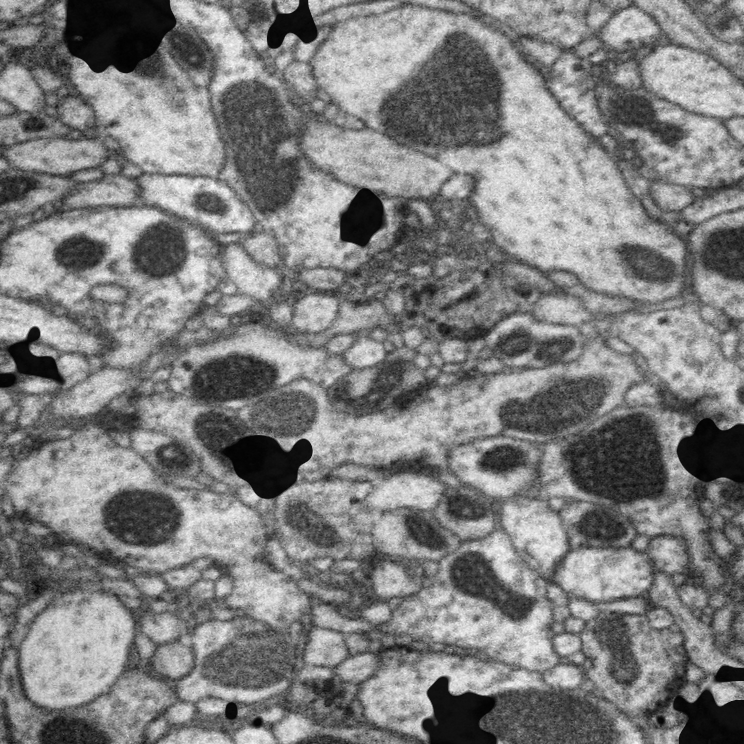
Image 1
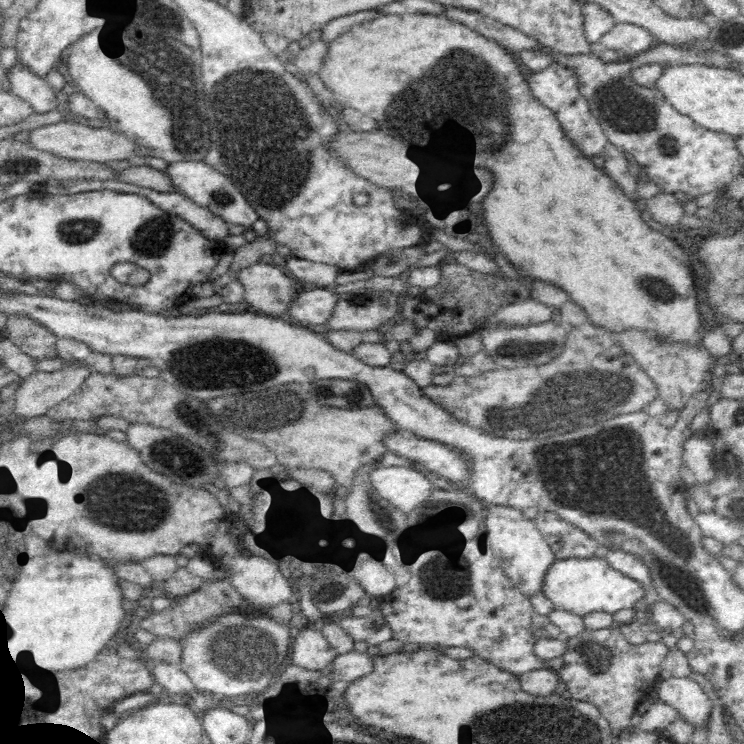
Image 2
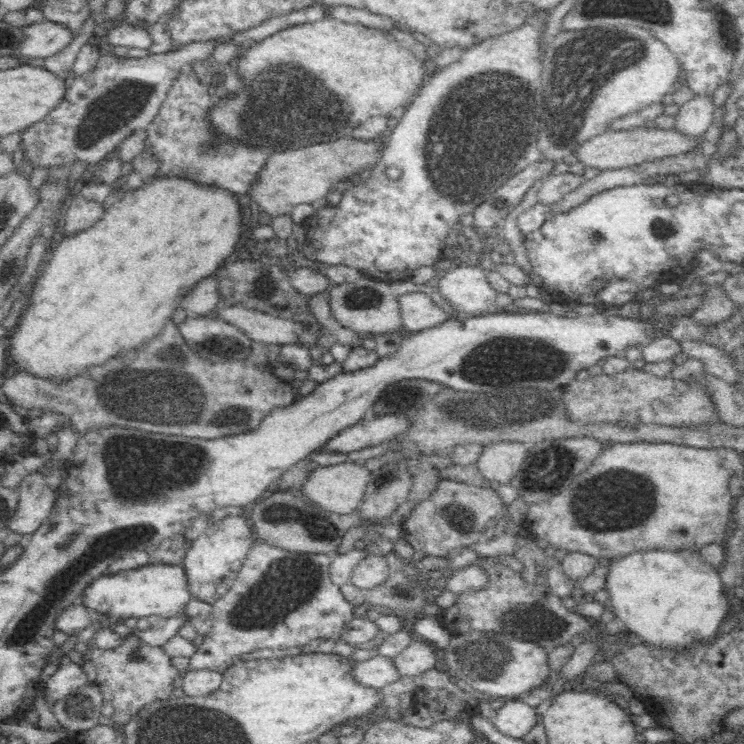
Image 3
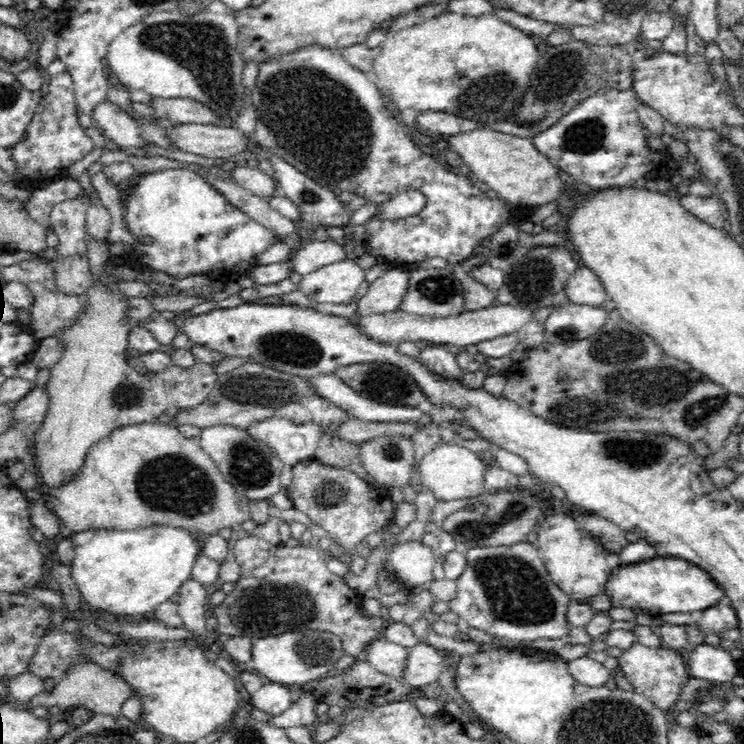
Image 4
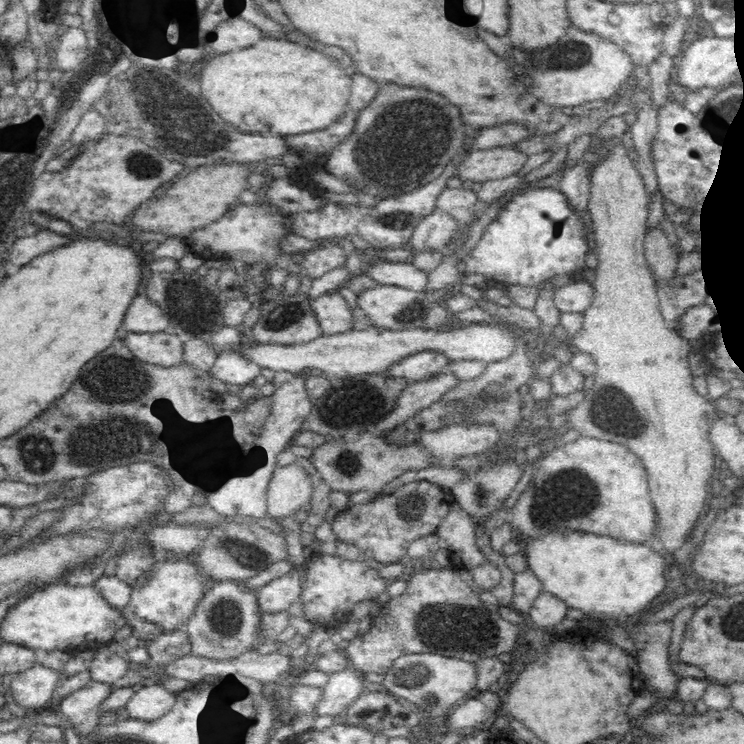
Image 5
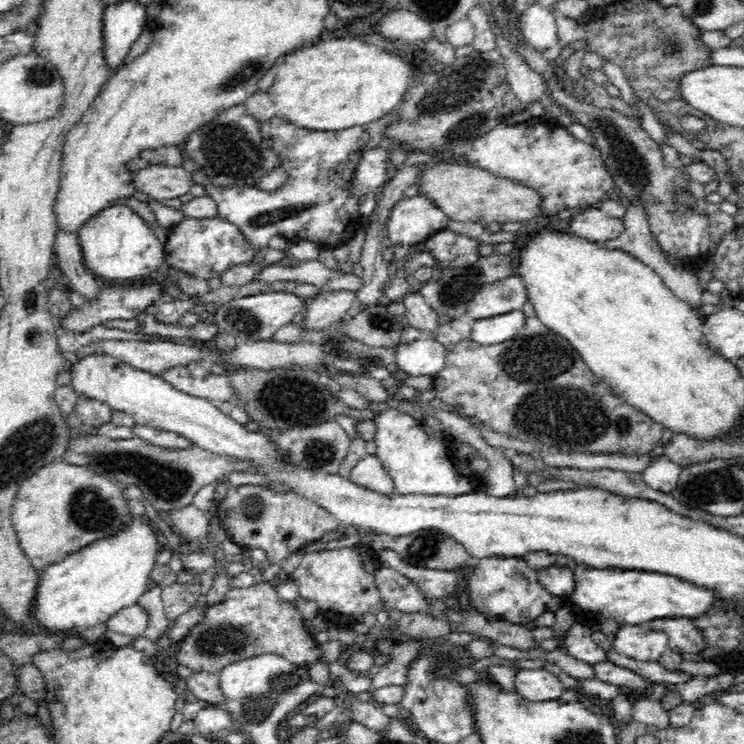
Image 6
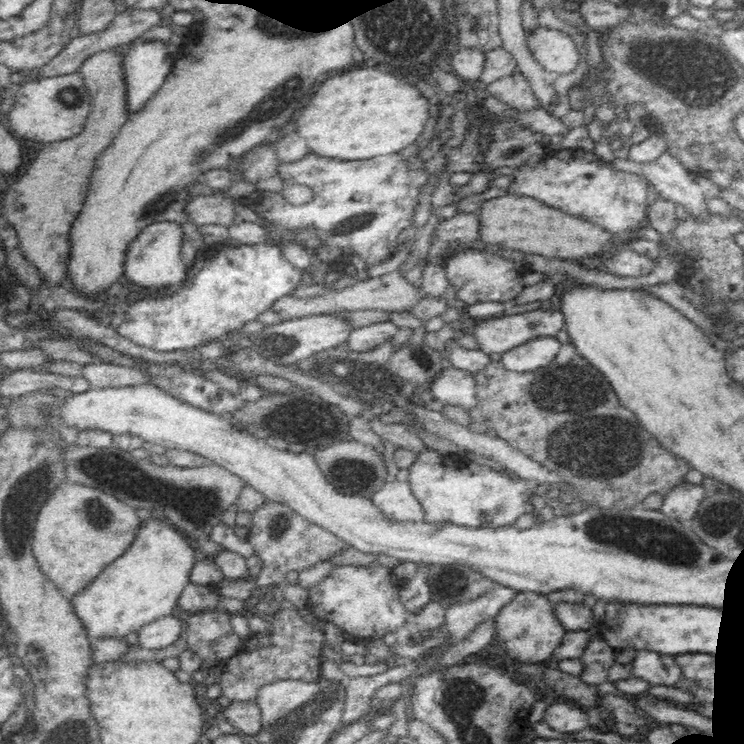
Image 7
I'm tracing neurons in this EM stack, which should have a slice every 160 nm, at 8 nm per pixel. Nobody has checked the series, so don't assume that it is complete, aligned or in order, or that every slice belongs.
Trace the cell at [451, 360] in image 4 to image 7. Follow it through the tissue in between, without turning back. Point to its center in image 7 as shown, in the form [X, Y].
[454, 493]

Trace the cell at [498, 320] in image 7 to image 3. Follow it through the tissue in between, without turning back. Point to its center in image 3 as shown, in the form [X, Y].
[203, 298]

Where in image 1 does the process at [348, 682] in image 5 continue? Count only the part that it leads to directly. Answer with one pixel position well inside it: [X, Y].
[327, 648]

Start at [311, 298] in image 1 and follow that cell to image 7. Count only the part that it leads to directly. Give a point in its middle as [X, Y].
[364, 339]

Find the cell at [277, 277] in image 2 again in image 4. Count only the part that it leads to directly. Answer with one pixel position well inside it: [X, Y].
[338, 283]

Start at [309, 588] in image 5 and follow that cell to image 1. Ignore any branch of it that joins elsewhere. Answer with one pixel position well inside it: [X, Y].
[390, 580]

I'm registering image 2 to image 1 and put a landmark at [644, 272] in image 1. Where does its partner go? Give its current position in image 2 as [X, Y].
[635, 283]

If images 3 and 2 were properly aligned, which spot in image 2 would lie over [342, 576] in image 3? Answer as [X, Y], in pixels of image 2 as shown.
[401, 576]

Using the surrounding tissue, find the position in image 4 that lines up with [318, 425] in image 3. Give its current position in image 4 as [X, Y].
[469, 414]

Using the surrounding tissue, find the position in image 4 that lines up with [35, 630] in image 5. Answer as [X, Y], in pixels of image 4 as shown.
[707, 598]

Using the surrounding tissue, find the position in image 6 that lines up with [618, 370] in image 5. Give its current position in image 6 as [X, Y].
[32, 397]

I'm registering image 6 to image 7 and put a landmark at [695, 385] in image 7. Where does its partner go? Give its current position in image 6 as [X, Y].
[669, 352]

